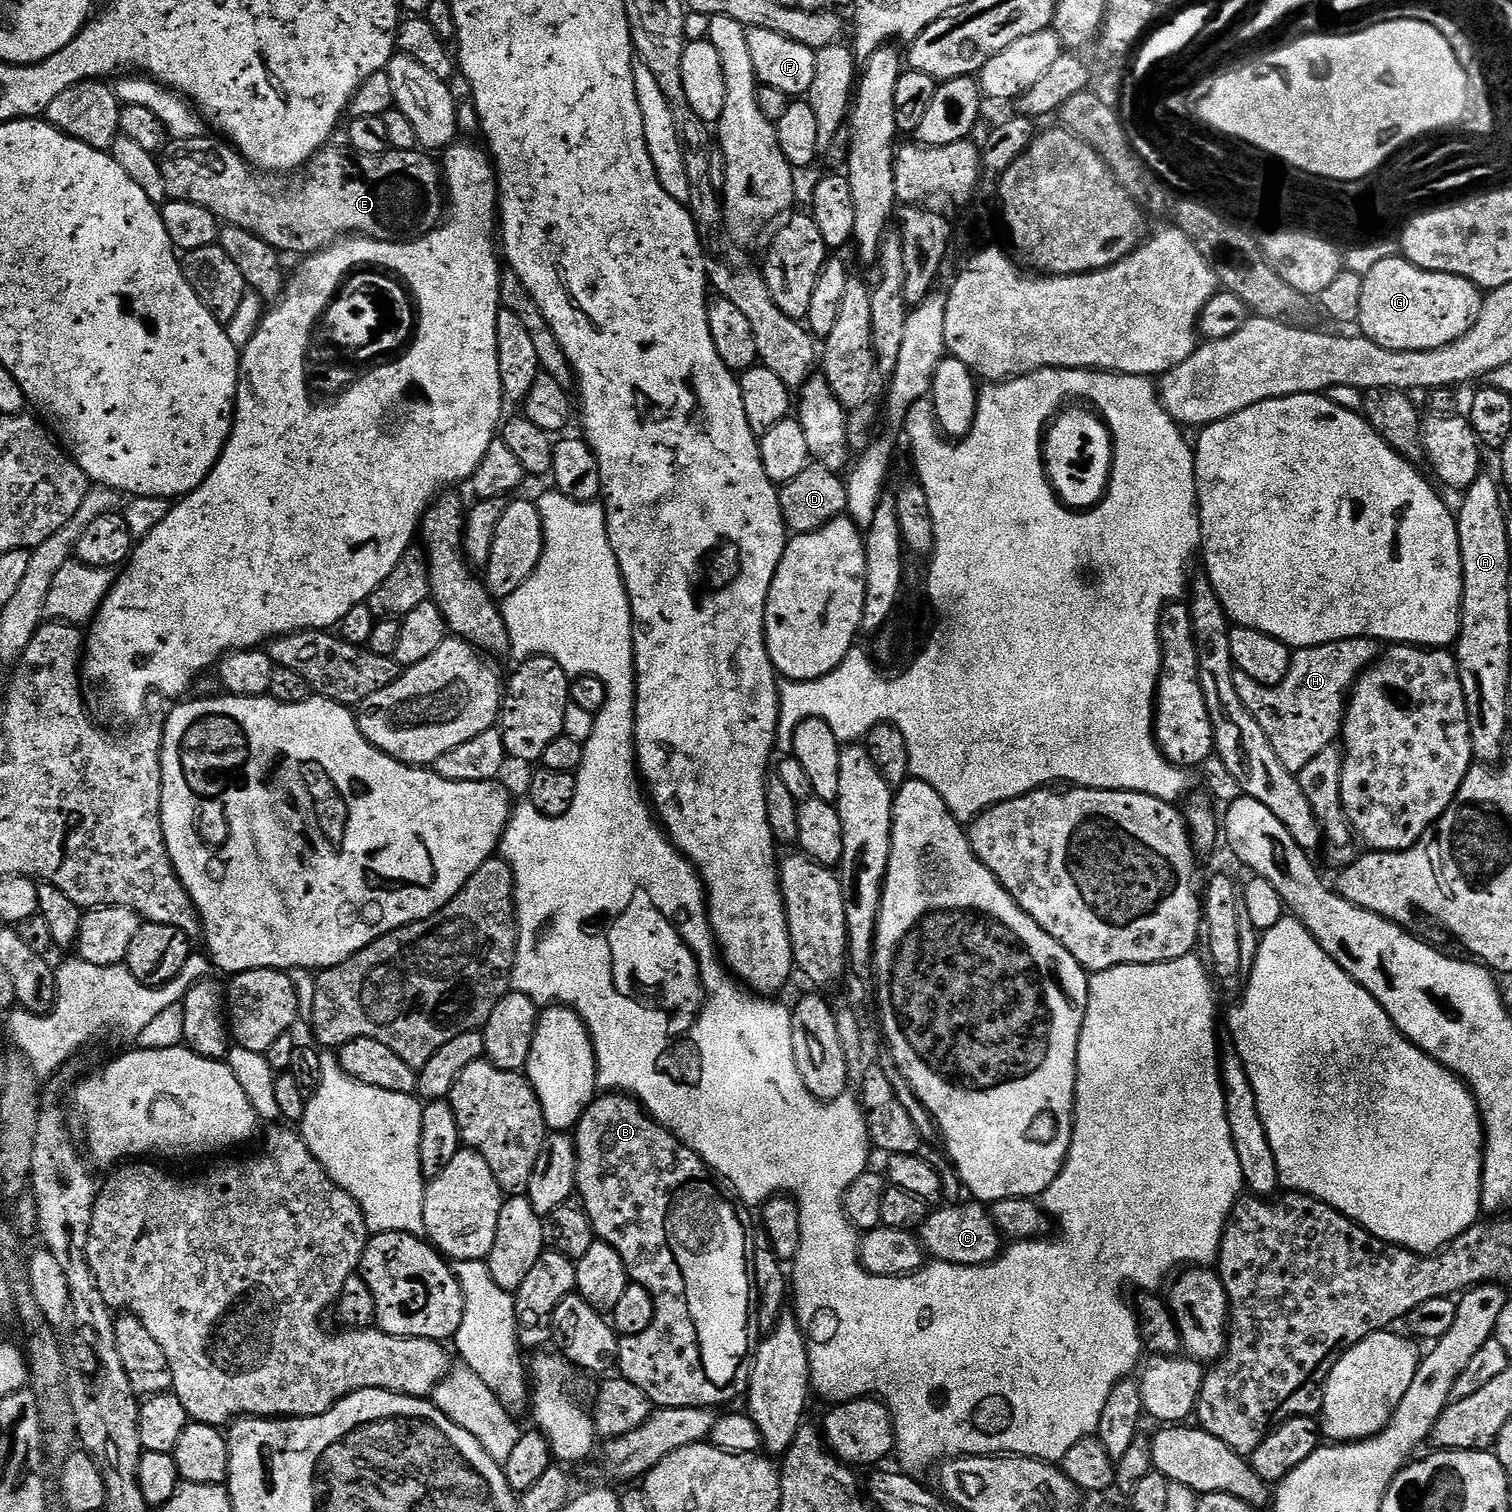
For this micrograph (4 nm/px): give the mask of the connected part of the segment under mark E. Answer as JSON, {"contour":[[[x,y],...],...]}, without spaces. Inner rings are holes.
{"contour":[[[207,135],[186,138],[185,140],[169,139],[168,145],[164,148],[162,155],[159,157],[162,178],[166,180],[166,190],[168,191],[168,200],[181,200],[190,202],[194,206],[202,206],[210,210],[210,214],[216,216],[217,221],[225,225],[233,224],[239,228],[250,230],[258,238],[262,238],[270,246],[274,246],[277,252],[287,254],[287,252],[301,252],[301,257],[307,258],[315,253],[323,252],[325,248],[331,248],[337,240],[347,237],[349,234],[359,234],[368,237],[369,240],[391,240],[393,242],[411,242],[419,240],[421,236],[428,235],[438,227],[438,222],[443,221],[446,216],[446,189],[442,179],[441,169],[431,160],[429,153],[424,150],[414,152],[397,152],[389,150],[382,154],[366,154],[363,156],[360,152],[332,148],[325,146],[320,151],[312,155],[311,160],[299,169],[295,174],[285,178],[280,174],[265,174],[252,167],[231,144],[221,142],[219,139],[208,140]]]}

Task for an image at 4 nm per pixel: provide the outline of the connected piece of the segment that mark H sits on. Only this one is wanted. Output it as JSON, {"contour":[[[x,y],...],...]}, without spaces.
{"contour":[[[1364,636],[1330,642],[1313,648],[1298,648],[1293,651],[1286,678],[1278,682],[1278,686],[1267,688],[1254,682],[1254,678],[1236,672],[1234,690],[1238,690],[1238,698],[1242,698],[1246,710],[1254,714],[1254,722],[1262,726],[1262,734],[1266,734],[1270,746],[1274,746],[1274,754],[1278,754],[1278,762],[1282,762],[1286,770],[1299,774],[1302,766],[1307,766],[1317,754],[1322,754],[1322,750],[1331,748],[1337,743],[1344,727],[1344,709],[1348,707],[1352,685],[1360,677],[1360,673],[1381,655],[1381,652],[1381,645],[1377,641],[1368,640]]]}

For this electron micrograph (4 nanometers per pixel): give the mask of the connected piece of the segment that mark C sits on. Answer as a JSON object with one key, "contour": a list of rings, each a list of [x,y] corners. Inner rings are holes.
{"contour":[[[961,1202],[937,1207],[929,1211],[918,1230],[920,1243],[933,1261],[942,1264],[978,1266],[990,1264],[1002,1251],[1002,1237],[994,1226],[991,1211],[980,1202]]]}

